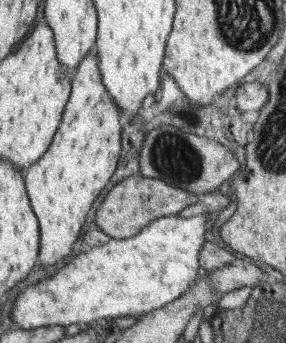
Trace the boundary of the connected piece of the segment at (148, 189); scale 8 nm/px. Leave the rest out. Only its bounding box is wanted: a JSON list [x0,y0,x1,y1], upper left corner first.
[95,174,197,239]

